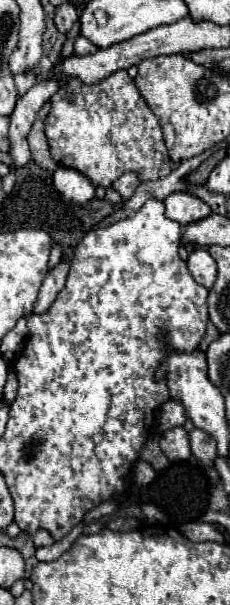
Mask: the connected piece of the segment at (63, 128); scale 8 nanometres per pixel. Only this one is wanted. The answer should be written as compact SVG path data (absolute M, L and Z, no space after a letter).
M117 71L95 85L69 81L53 95L45 135L59 165L81 171L101 187L109 187L127 171L135 171L141 181L159 179L171 171L159 121L137 93L127 71Z

